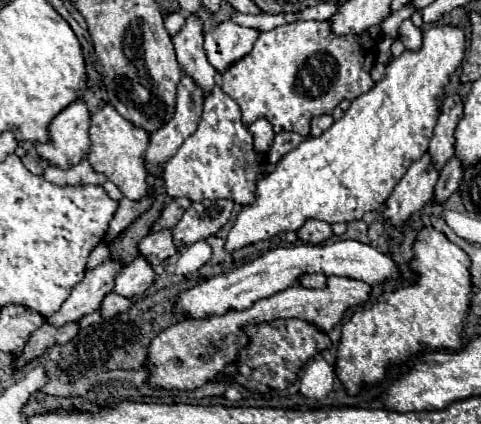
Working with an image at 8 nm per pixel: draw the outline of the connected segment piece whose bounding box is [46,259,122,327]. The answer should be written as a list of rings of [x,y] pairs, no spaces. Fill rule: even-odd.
[[[106,259],[100,267],[88,271],[86,277],[72,287],[72,293],[62,303],[62,307],[54,315],[46,317],[46,323],[54,327],[62,327],[66,323],[74,323],[82,319],[88,313],[98,311],[106,293],[112,291],[112,283],[120,269],[122,267],[116,267],[116,263],[108,263]]]

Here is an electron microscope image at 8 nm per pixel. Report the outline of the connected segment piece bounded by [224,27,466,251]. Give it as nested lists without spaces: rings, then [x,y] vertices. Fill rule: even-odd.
[[[432,27],[424,33],[424,45],[418,53],[402,53],[386,67],[386,77],[374,85],[368,93],[356,97],[344,117],[326,129],[320,137],[306,137],[298,149],[284,155],[272,173],[256,181],[256,199],[250,205],[242,205],[234,227],[230,229],[224,249],[236,251],[246,245],[270,239],[272,235],[298,231],[308,219],[320,219],[326,223],[348,223],[362,219],[364,211],[378,209],[392,193],[392,187],[402,179],[404,171],[428,151],[428,139],[438,119],[438,95],[448,83],[450,75],[464,59],[464,31],[456,27]]]

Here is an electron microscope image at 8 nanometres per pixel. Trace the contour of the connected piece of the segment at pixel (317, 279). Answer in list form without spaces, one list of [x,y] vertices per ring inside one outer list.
[[[316,273],[316,275],[302,275],[300,283],[302,283],[302,287],[308,287],[308,289],[324,289],[326,287],[326,277],[320,275],[320,273]]]

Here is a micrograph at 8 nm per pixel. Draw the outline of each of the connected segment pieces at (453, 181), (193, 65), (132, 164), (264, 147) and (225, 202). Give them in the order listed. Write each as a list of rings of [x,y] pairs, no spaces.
[[[452,157],[444,169],[440,171],[440,177],[436,181],[436,187],[434,187],[434,203],[446,203],[448,197],[458,191],[458,185],[460,185],[460,179],[462,179],[462,165],[456,157]]]
[[[188,15],[184,29],[174,35],[172,39],[176,49],[176,59],[182,67],[182,73],[194,79],[194,83],[204,91],[204,95],[210,95],[210,91],[216,87],[214,75],[216,69],[208,63],[204,53],[204,35],[202,35],[202,21],[196,15]]]
[[[104,105],[96,115],[92,115],[90,123],[90,141],[92,149],[88,153],[88,163],[94,171],[104,173],[108,181],[112,181],[124,197],[132,201],[140,201],[148,195],[146,185],[146,167],[144,167],[144,151],[148,147],[148,133],[144,129],[132,127],[112,105]]]
[[[258,119],[256,123],[252,123],[248,127],[248,131],[252,133],[254,137],[254,149],[258,153],[268,153],[270,145],[272,145],[272,139],[274,139],[274,131],[272,131],[272,125],[266,121],[266,119]]]
[[[214,199],[214,201],[200,201],[192,203],[178,225],[172,229],[172,239],[176,247],[186,247],[196,241],[202,241],[210,235],[214,235],[220,227],[226,225],[230,211],[232,211],[230,199]]]

